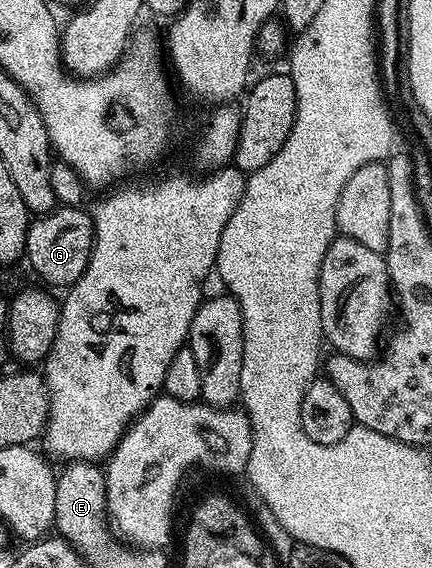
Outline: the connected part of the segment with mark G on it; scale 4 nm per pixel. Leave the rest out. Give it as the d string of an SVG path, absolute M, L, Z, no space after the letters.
M58 206L49 214L35 217L31 221L26 233L24 258L25 261L30 261L31 268L47 282L43 282L47 287L69 288L76 280L80 280L80 276L84 276L84 268L88 268L88 260L92 256L92 248L94 247L94 219L87 211L86 214L84 211L82 206Z

